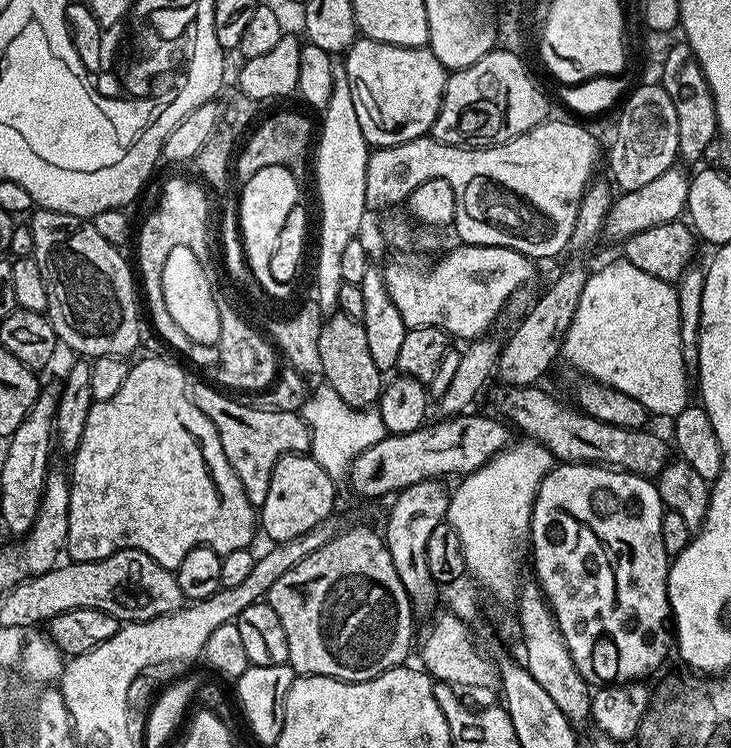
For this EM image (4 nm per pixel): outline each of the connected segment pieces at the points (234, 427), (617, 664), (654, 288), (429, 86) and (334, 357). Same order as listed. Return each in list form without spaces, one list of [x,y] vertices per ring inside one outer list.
[[[193,383],[190,388],[192,401],[198,410],[202,410],[202,414],[206,414],[206,418],[210,418],[210,422],[214,422],[222,450],[226,450],[226,458],[234,474],[238,474],[238,482],[242,482],[246,498],[250,498],[252,507],[259,510],[266,502],[266,494],[270,491],[270,474],[278,458],[307,453],[312,447],[312,435],[300,412],[250,410],[250,406],[240,405],[231,395],[209,384]]]
[[[557,463],[548,476],[540,483],[540,489],[536,495],[536,501],[532,507],[532,530],[530,533],[530,552],[532,548],[532,564],[536,567],[535,583],[539,584],[544,592],[544,599],[548,601],[552,607],[552,613],[556,616],[556,624],[562,630],[562,638],[566,642],[566,646],[570,650],[570,658],[574,658],[574,666],[578,666],[578,670],[582,674],[582,678],[588,681],[592,686],[615,686],[617,684],[631,684],[633,682],[643,681],[643,676],[648,676],[651,672],[656,672],[664,664],[664,659],[671,653],[674,648],[674,632],[670,627],[670,617],[672,615],[672,607],[668,601],[668,566],[670,557],[666,554],[666,546],[662,546],[662,518],[666,509],[664,503],[660,501],[660,495],[656,489],[655,483],[647,476],[635,476],[633,472],[622,472],[619,468],[610,468],[603,464],[565,464]]]
[[[617,258],[613,264],[593,271],[586,286],[582,286],[582,298],[578,298],[578,310],[570,330],[566,330],[563,363],[573,364],[585,377],[598,381],[608,388],[622,390],[630,398],[638,398],[642,406],[654,410],[660,416],[675,418],[690,407],[688,400],[688,376],[690,369],[682,358],[682,330],[678,318],[678,294],[669,281],[654,278],[638,270],[628,260]]]
[[[358,38],[348,49],[343,65],[354,98],[354,111],[358,114],[362,134],[369,146],[385,148],[402,142],[410,142],[414,138],[431,133],[434,118],[442,106],[444,87],[449,77],[449,73],[442,66],[442,62],[438,62],[438,58],[434,58],[431,48],[427,46],[407,48],[406,46],[394,46],[377,40]]]
[[[341,311],[329,315],[320,326],[318,358],[322,358],[323,379],[331,388],[338,390],[338,398],[342,398],[342,402],[352,408],[371,409],[379,401],[382,373],[378,366],[374,366],[374,357],[370,355],[366,330],[361,321]]]

